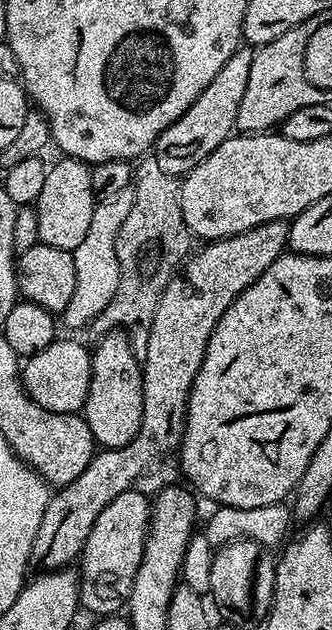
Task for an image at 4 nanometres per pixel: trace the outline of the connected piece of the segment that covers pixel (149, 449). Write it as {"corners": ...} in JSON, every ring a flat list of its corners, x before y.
{"corners":[[277,219,276,221,266,222,264,225,257,226,256,229,246,230,242,234,233,235,230,238,211,240,207,242,200,251,195,250,186,260,183,269,186,276,183,279,178,277,171,278,170,282,166,284,165,289,162,291,162,296,158,299,156,305,156,313,152,317,152,325,150,330,146,332,144,336,144,342,146,342,146,359,141,360,142,364,142,392,144,393,144,413,142,414,142,428,138,430,138,435,127,447,111,447,109,449,99,450,92,457,92,461,88,461,88,469,84,469,84,473,80,473,80,477,76,477,76,481,68,481,68,485,57,488,51,494,48,505,44,509,44,517,40,520,40,529,36,529,36,541,32,541,32,553,30,554,30,567,35,572,45,573,47,571,61,571,69,568,70,563,81,556,84,545,88,541,88,533,92,533,92,525,96,525,96,517,100,513,104,513,104,508,107,505,112,505,112,501,116,501,116,497,120,497,120,493,131,490,135,486,138,478,147,474,151,470,150,467,153,463,161,461,165,455,170,455,173,451,177,452,182,445,182,438,184,437,184,429,186,428,186,406,188,405,188,397,190,396,190,390,194,384,194,378,196,373,200,369,200,365,204,361,204,353,208,349,208,341,212,337,212,333,216,329,216,325,220,321,220,317,224,317,224,313,228,309,228,305,232,305,232,301,236,301,236,297,240,297,240,293,244,293,244,289,248,289,248,285,252,285,260,277,260,273,264,273,268,269,269,265,272,265,279,256,281,256,288,244,288,231,289,224,283,219]]}

